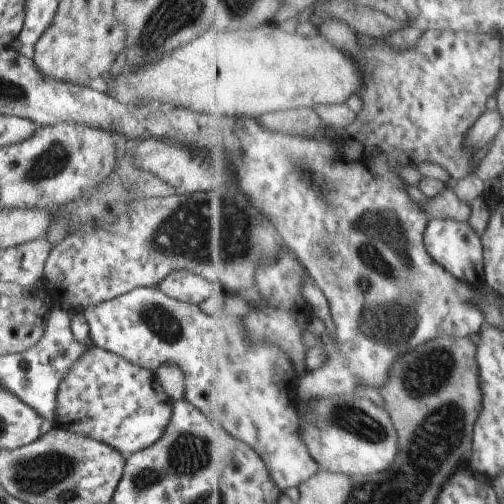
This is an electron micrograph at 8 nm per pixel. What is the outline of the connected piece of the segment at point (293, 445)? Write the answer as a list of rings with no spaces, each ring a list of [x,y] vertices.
[[[158,285],[141,286],[136,287],[132,291],[121,294],[119,297],[112,300],[98,303],[97,305],[90,305],[88,308],[82,311],[85,316],[86,322],[89,326],[89,336],[100,348],[109,350],[116,353],[121,357],[126,358],[132,365],[136,365],[140,368],[151,370],[153,373],[158,370],[160,365],[165,362],[172,361],[176,363],[185,374],[185,391],[183,398],[189,403],[192,403],[202,414],[205,414],[212,423],[219,425],[221,422],[228,429],[230,434],[235,435],[236,438],[247,442],[250,446],[255,447],[257,451],[266,459],[268,466],[271,467],[272,476],[276,479],[277,485],[282,490],[288,490],[292,486],[299,487],[316,476],[320,470],[322,470],[319,462],[311,455],[308,445],[304,442],[304,439],[300,436],[299,428],[299,412],[296,412],[296,396],[300,396],[301,380],[302,377],[297,372],[294,363],[287,355],[287,351],[283,346],[276,346],[272,344],[254,344],[250,340],[250,336],[246,334],[247,326],[243,322],[243,318],[240,318],[240,313],[235,306],[225,305],[222,307],[202,307],[192,303],[187,303],[178,299],[169,297]]]

